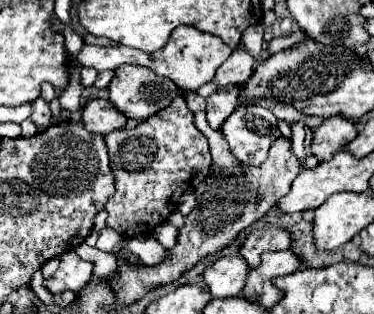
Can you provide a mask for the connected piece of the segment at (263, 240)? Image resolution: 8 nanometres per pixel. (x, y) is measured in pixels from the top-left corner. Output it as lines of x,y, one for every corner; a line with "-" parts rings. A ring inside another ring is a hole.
254,229
244,245
240,247
240,257
246,259
248,267
260,263
260,255
266,251
282,251
290,247
290,235
286,229

